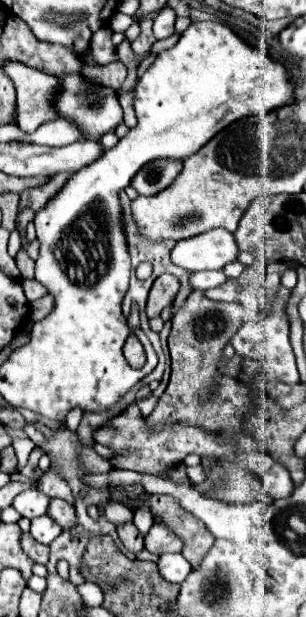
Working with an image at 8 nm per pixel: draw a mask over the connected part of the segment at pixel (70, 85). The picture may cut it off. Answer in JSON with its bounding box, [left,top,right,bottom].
[56,75,122,137]

